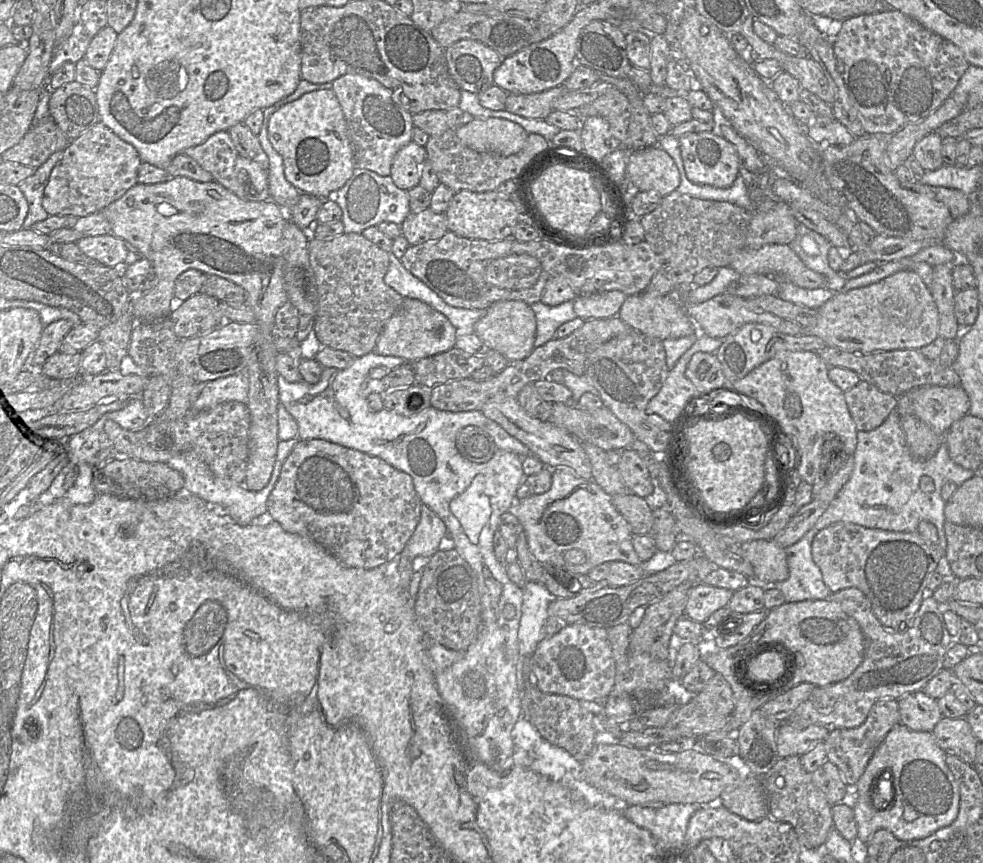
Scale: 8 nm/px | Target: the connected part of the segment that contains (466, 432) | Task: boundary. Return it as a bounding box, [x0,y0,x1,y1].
[456,426,498,464]

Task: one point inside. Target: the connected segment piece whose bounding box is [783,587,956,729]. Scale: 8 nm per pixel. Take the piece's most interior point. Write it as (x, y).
(894, 664)

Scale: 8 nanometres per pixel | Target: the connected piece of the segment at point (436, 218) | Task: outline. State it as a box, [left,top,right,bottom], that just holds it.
[400,207,448,245]

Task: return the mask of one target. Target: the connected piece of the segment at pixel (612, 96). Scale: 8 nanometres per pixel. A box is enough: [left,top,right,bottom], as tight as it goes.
[573,87,631,143]

